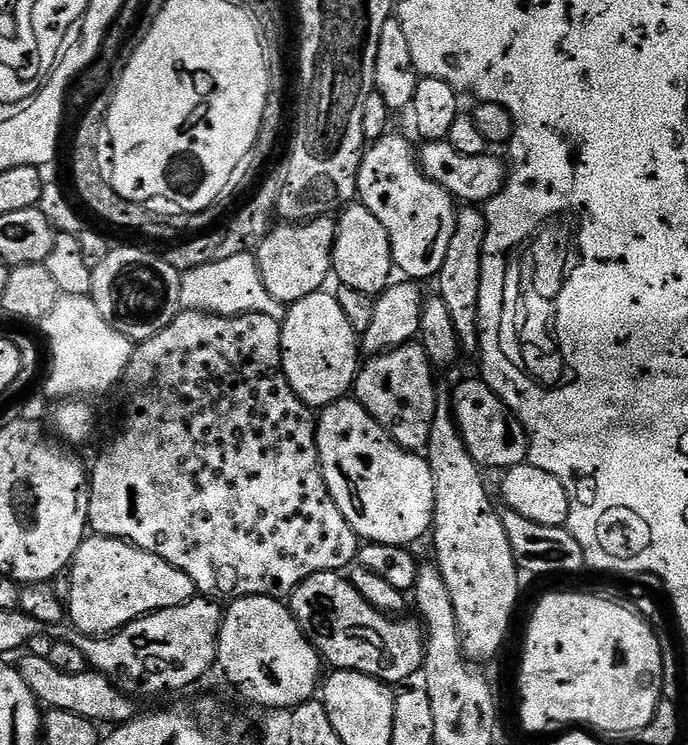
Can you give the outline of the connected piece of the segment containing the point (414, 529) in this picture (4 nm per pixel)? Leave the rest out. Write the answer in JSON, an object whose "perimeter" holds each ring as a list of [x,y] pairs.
{"perimeter":[[[354,398],[336,400],[319,413],[316,425],[316,449],[320,455],[320,469],[324,475],[328,492],[334,498],[338,510],[342,510],[346,522],[350,522],[350,526],[361,541],[374,544],[389,544],[390,546],[412,546],[415,540],[420,540],[423,536],[425,539],[429,535],[432,517],[434,516],[434,478],[430,474],[430,466],[427,459],[423,455],[407,451],[401,448],[399,444],[394,443],[388,431],[357,400]]]}

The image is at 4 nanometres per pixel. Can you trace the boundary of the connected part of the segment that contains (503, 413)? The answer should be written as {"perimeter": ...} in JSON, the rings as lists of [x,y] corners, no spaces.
{"perimeter":[[[483,379],[464,380],[450,396],[450,407],[460,431],[462,442],[481,469],[507,470],[525,463],[528,458],[528,436],[512,411],[500,400],[500,395]]]}

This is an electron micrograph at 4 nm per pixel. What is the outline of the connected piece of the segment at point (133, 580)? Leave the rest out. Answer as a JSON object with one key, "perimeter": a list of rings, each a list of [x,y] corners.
{"perimeter":[[[92,534],[84,539],[70,565],[70,575],[72,585],[66,601],[66,612],[70,617],[70,624],[72,620],[73,626],[76,627],[75,631],[85,636],[109,635],[130,622],[149,616],[151,612],[184,604],[197,595],[194,582],[190,582],[190,578],[182,574],[182,570],[170,566],[170,562],[154,554],[136,548],[126,540],[112,540],[109,536]]]}

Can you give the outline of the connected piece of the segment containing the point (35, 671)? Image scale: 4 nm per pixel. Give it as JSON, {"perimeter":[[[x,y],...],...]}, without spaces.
{"perimeter":[[[24,654],[20,658],[20,677],[26,682],[26,686],[30,686],[41,705],[66,710],[70,714],[82,714],[82,718],[95,720],[101,725],[108,724],[107,726],[127,724],[137,715],[138,709],[132,705],[135,703],[95,670],[86,670],[82,674],[66,674],[53,666],[46,657]]]}

